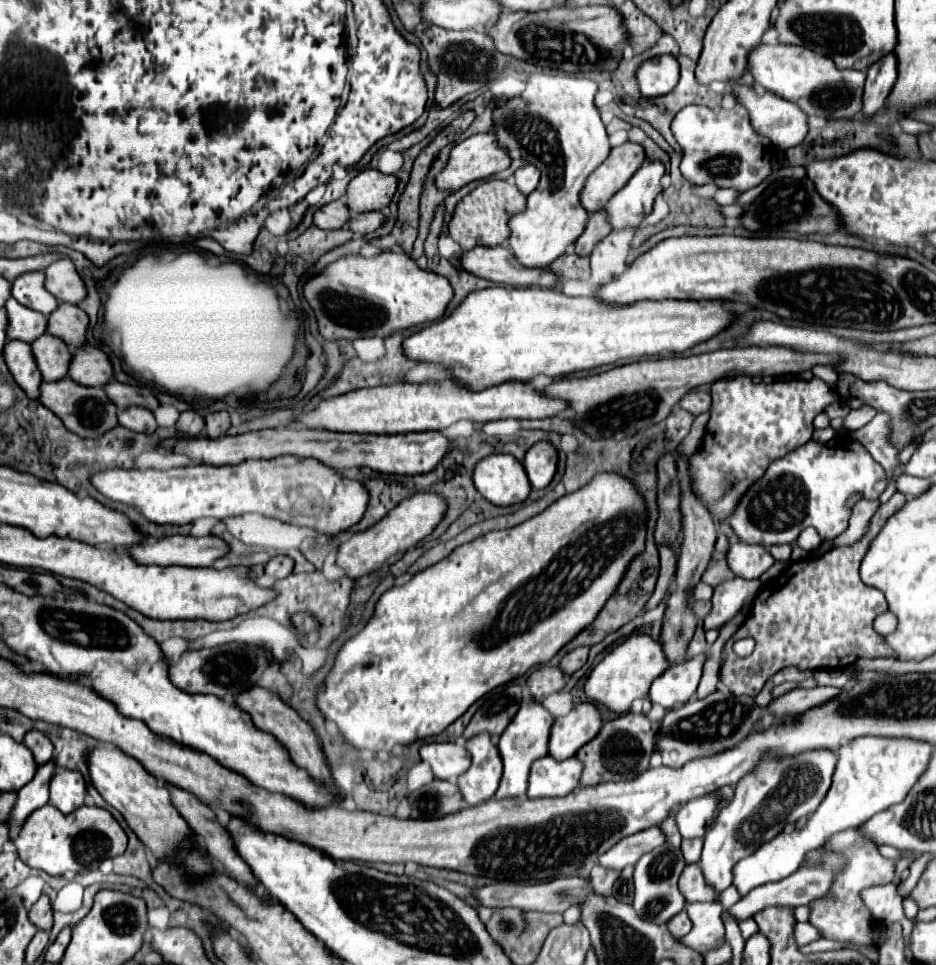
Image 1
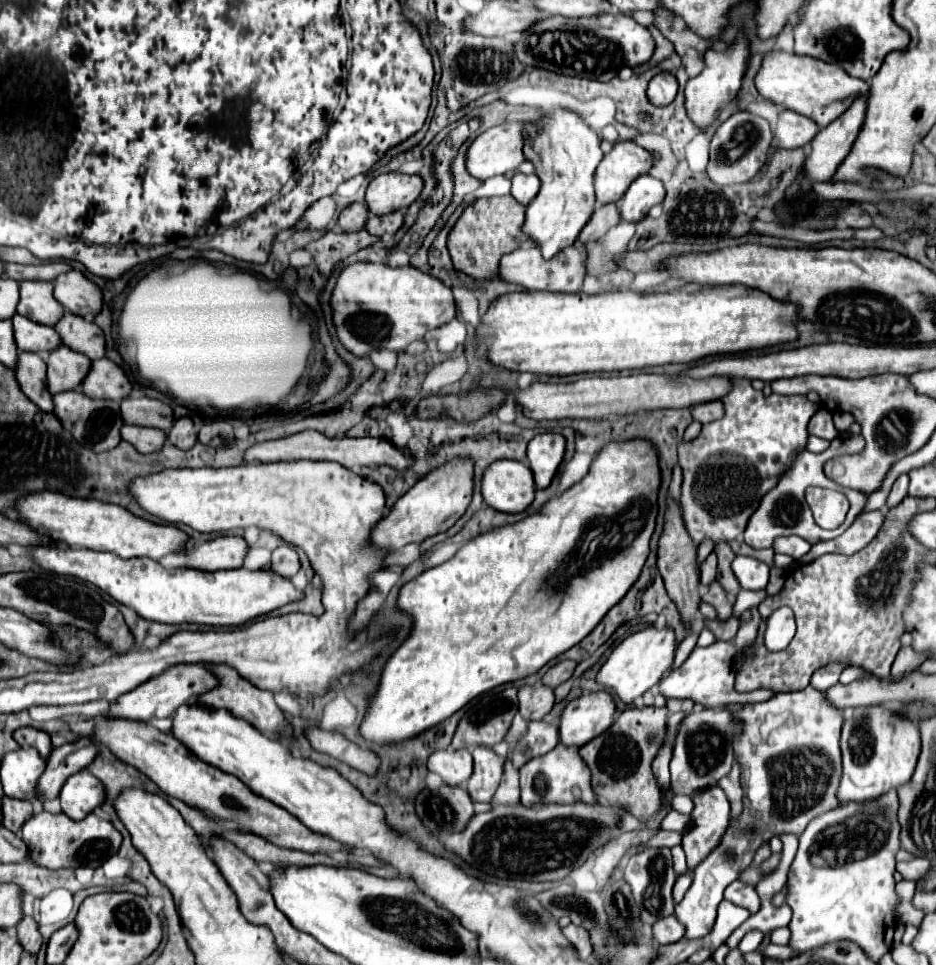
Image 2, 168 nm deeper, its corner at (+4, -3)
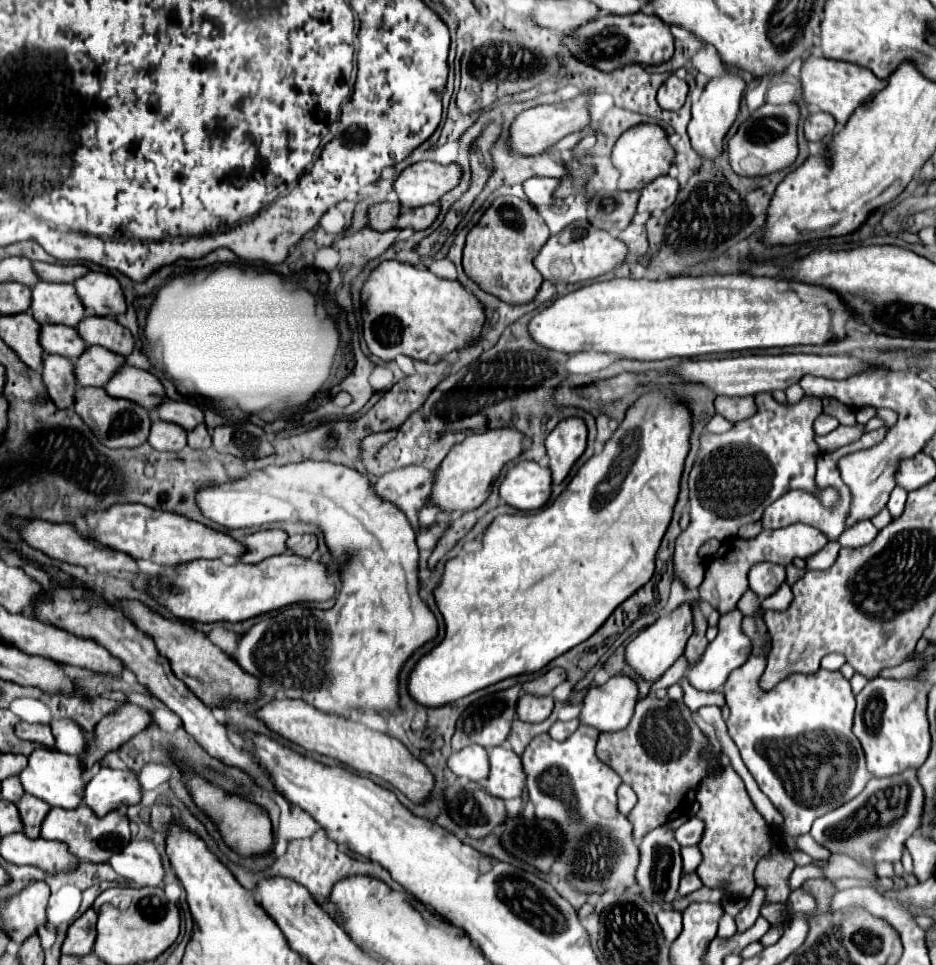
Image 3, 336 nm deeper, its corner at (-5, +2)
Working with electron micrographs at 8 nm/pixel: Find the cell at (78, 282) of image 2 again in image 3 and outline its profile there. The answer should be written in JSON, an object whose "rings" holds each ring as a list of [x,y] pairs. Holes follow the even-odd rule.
{"rings":[[[88,272],[74,282],[84,308],[96,316],[116,316],[126,310],[118,280],[106,272]]]}

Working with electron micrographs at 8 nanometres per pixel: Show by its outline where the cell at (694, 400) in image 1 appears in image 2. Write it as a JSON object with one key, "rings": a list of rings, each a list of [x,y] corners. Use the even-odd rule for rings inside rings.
{"rings":[[[723,401],[701,403],[701,405],[695,405],[691,409],[691,413],[693,413],[695,421],[699,421],[699,423],[711,423],[711,421],[717,421],[719,417],[725,415],[725,405],[723,405]]]}

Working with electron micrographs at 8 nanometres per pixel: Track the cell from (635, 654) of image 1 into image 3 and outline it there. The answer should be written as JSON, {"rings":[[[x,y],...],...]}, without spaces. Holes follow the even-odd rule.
{"rings":[[[690,604],[678,606],[670,616],[660,616],[654,624],[644,628],[628,646],[626,646],[626,662],[628,666],[646,682],[656,682],[664,676],[664,672],[682,656],[686,640],[690,638],[694,626],[692,626],[692,610]]]}

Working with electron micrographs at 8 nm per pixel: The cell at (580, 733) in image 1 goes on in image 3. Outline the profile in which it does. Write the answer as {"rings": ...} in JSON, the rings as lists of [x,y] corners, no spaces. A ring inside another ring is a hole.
{"rings":[[[612,676],[602,686],[592,686],[582,702],[580,724],[592,726],[598,732],[618,732],[628,726],[638,688],[628,676]]]}

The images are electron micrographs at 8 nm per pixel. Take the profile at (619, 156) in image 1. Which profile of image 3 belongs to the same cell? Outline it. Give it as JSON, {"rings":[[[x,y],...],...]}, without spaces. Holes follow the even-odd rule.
{"rings":[[[638,124],[626,130],[612,148],[612,164],[620,172],[618,190],[642,190],[650,180],[668,174],[674,152],[666,140],[666,132],[656,124]]]}

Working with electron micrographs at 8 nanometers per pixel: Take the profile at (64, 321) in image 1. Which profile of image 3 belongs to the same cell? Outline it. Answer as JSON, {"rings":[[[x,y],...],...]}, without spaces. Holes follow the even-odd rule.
{"rings":[[[86,316],[80,320],[76,330],[88,346],[98,344],[114,354],[120,354],[120,356],[128,356],[134,348],[134,338],[132,338],[130,330],[120,326],[112,318]]]}

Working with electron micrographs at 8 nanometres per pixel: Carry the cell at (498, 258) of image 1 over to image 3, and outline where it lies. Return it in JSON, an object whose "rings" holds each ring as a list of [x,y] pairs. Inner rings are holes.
{"rings":[[[576,220],[568,224],[560,234],[548,238],[548,242],[542,246],[542,250],[534,258],[534,266],[544,276],[544,280],[550,280],[554,284],[558,282],[576,284],[584,280],[594,280],[610,272],[614,266],[622,264],[626,254],[628,254],[626,246],[616,238],[616,234],[602,232],[594,228],[588,220]]]}

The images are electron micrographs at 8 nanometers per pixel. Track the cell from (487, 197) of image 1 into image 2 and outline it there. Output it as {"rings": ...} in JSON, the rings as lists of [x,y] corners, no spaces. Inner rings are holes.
{"rings":[[[511,195],[505,197],[485,197],[469,205],[461,219],[449,233],[449,255],[453,267],[473,279],[491,281],[499,279],[499,261],[505,253],[519,249],[529,237],[523,233],[525,207],[517,203]]]}

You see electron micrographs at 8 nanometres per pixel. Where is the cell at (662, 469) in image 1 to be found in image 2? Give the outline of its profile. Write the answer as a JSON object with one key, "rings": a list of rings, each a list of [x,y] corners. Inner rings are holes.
{"rings":[[[667,499],[667,513],[665,513],[665,531],[659,539],[659,559],[657,559],[657,567],[661,571],[661,577],[665,581],[665,589],[669,593],[669,597],[675,601],[679,613],[681,613],[681,623],[685,625],[687,631],[691,631],[693,625],[693,617],[695,611],[699,609],[699,569],[697,569],[697,553],[695,553],[695,545],[689,537],[689,533],[685,531],[683,519],[681,519],[681,511],[679,505],[673,503],[671,499]]]}

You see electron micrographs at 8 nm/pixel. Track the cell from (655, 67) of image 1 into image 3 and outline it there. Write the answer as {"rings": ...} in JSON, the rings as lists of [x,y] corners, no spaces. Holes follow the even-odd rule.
{"rings":[[[672,74],[666,78],[666,82],[658,90],[658,104],[664,110],[678,110],[682,108],[686,94],[688,94],[686,80],[680,80],[678,76]]]}

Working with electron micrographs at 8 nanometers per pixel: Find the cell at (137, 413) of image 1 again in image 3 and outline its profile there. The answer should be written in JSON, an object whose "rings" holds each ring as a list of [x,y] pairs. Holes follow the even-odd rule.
{"rings":[[[156,420],[150,426],[150,436],[148,444],[156,450],[168,450],[168,452],[178,452],[186,446],[186,430],[180,428],[178,424],[162,422]]]}

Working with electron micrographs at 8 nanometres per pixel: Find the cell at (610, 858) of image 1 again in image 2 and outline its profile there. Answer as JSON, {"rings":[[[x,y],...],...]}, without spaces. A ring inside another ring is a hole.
{"rings":[[[661,829],[645,847],[675,847],[675,845],[681,845],[681,833]]]}

